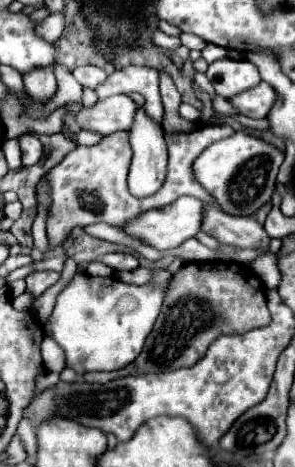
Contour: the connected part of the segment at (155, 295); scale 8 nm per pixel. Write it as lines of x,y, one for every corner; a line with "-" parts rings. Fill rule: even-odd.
77,272
59,292
55,310
43,326
45,336
51,330
51,338
65,350
67,366
75,366
77,374
125,368
143,350
145,338
159,316
167,286
169,282
135,286
117,278
95,278

